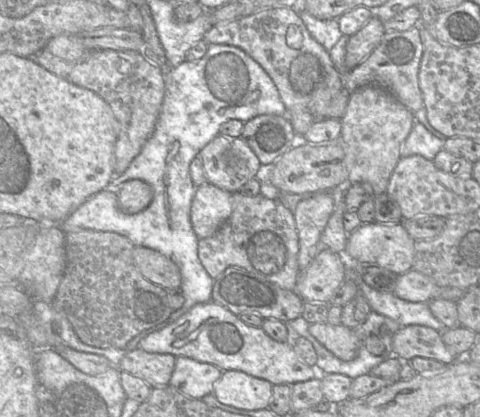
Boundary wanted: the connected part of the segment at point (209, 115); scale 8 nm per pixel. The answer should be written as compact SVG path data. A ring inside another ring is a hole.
M210 43L203 57L193 61L185 60L171 69L165 78L165 94L154 132L144 143L140 153L121 175L110 181L107 187L88 198L61 223L53 225L59 225L64 233L83 229L114 232L128 238L135 247L151 248L169 257L181 272L180 289L184 296L184 304L179 310L173 311L164 322L135 336L124 348L97 348L84 344L76 335L66 315L60 313L60 323L52 323L52 329L63 341L68 343L71 349L104 356L112 366L118 367L122 358L128 352L137 349L139 342L149 334L174 323L195 305L212 300L214 279L207 273L199 259L199 238L193 230L190 218L191 204L196 190L190 175L190 163L207 143L220 134L220 127L226 121L238 119L244 123L265 114L288 116L288 111L271 77L252 57L236 46ZM131 179L145 180L152 186L154 193L149 206L136 214L125 213L118 203L117 192L120 185Z

